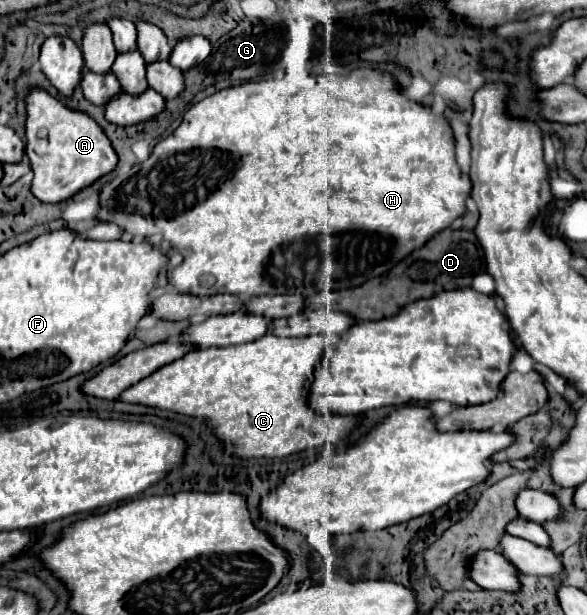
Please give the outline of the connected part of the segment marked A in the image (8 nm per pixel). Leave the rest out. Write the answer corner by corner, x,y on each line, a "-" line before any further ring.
42,88
32,90
26,104
26,154
32,162
32,192
38,200
50,204
64,202
116,168
118,154
112,148
112,142
88,114
66,108

